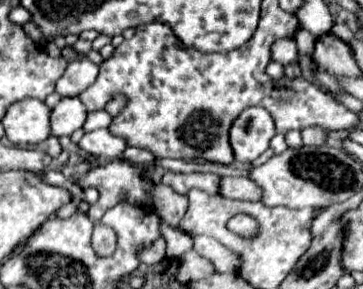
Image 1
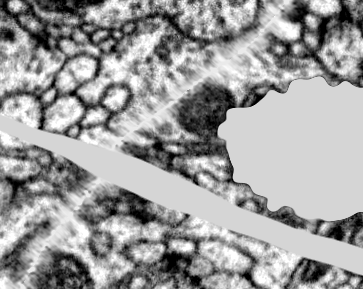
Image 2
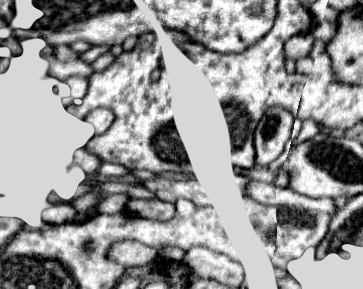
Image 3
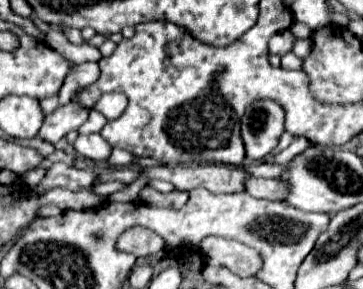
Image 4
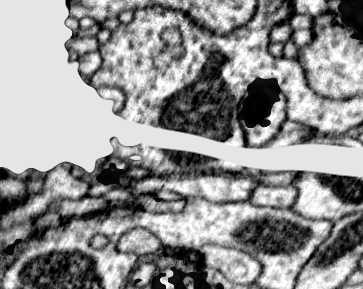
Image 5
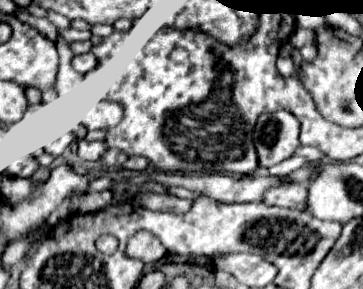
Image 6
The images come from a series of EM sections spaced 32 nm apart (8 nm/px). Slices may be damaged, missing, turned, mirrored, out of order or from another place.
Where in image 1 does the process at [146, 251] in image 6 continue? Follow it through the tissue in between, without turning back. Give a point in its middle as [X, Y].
[153, 254]

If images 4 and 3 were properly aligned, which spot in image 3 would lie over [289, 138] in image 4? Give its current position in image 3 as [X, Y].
[301, 125]

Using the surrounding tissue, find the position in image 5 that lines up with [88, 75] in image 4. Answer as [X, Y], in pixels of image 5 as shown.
[88, 66]

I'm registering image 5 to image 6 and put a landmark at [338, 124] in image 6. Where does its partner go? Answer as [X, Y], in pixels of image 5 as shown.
[327, 99]

